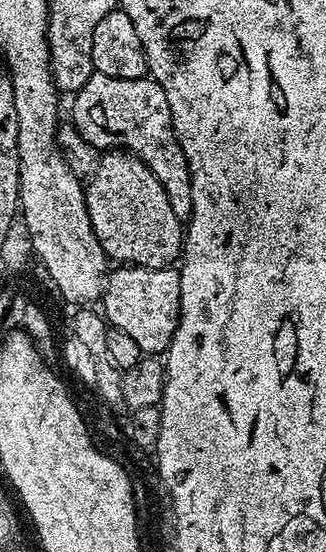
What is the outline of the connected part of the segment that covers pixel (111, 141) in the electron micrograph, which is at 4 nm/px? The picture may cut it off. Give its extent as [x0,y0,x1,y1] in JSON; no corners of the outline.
[71,72,191,220]

